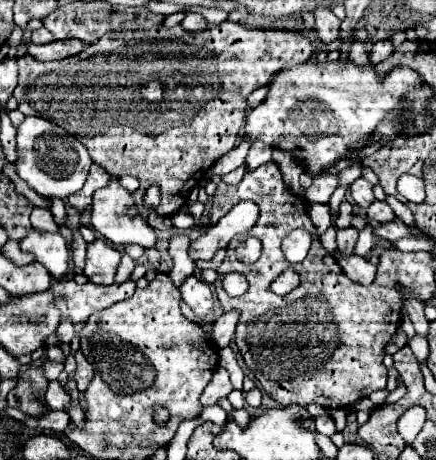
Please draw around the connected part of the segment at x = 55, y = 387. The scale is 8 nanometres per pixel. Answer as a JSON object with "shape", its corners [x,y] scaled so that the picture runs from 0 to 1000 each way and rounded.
{"shape":[[[126,826],[126,830],[112,830],[103,870],[108,870],[108,883],[112,883],[117,891],[149,891],[149,883],[158,878],[158,857],[154,857],[154,852],[140,843],[140,835]]]}

